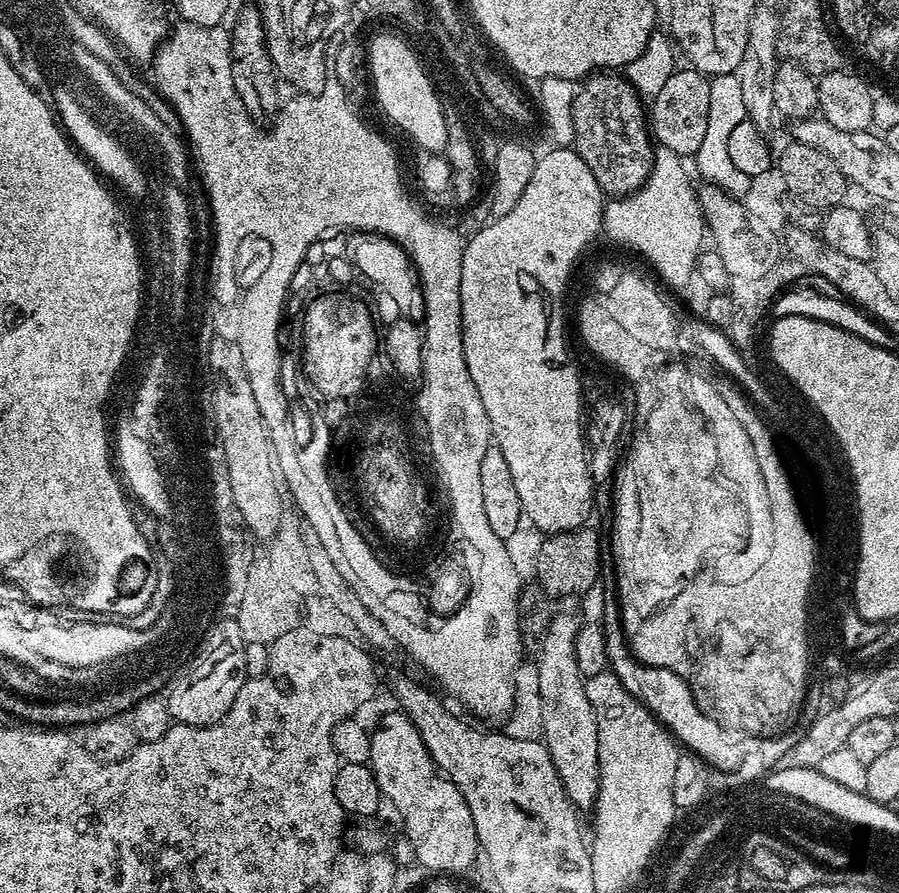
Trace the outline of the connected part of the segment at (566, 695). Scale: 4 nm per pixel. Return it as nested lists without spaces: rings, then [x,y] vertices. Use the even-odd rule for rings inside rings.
[[[557,611],[552,617],[548,631],[539,641],[540,657],[534,663],[538,670],[539,693],[542,702],[542,726],[544,736],[542,742],[548,747],[550,758],[554,762],[554,770],[558,770],[558,778],[570,798],[570,802],[578,810],[595,809],[596,795],[600,785],[600,763],[598,762],[598,722],[594,718],[594,710],[586,698],[584,689],[585,676],[578,670],[576,661],[576,642],[580,635],[582,620],[572,612]]]

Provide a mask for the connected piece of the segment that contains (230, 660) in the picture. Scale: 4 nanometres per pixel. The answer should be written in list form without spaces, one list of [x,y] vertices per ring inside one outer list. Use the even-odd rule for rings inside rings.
[[[236,618],[208,628],[196,651],[172,677],[166,689],[168,709],[175,723],[208,728],[228,713],[230,706],[234,706],[234,698],[238,698],[238,690],[242,690],[250,678],[246,670],[244,646],[242,630]]]

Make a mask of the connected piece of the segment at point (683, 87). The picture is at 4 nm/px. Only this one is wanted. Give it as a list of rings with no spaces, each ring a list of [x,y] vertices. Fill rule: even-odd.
[[[691,66],[677,67],[666,78],[662,90],[650,100],[650,131],[659,147],[681,158],[695,157],[702,138],[706,138],[706,122],[710,119],[709,77]]]

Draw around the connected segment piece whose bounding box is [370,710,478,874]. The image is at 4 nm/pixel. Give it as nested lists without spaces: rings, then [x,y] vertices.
[[[391,710],[380,720],[374,736],[380,740],[413,740],[413,744],[396,744],[393,748],[384,748],[373,751],[370,767],[372,773],[378,778],[381,797],[388,800],[396,807],[396,812],[400,815],[400,820],[404,823],[403,835],[408,842],[414,844],[418,862],[424,870],[432,874],[464,874],[464,871],[478,860],[478,845],[476,842],[476,831],[474,830],[474,818],[470,818],[470,806],[466,806],[466,798],[454,786],[454,782],[447,776],[441,774],[435,762],[430,758],[426,746],[419,741],[420,735],[410,722],[410,718],[405,712]]]

